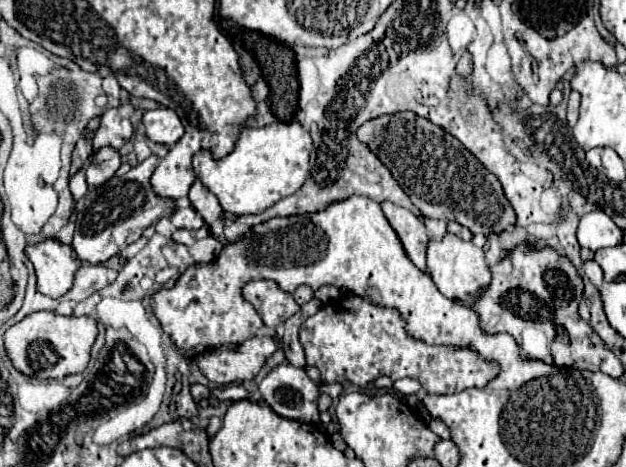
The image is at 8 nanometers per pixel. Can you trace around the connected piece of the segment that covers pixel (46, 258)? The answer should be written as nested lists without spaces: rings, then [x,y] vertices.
[[[45,240],[43,244],[35,244],[25,248],[25,254],[29,256],[29,260],[35,266],[35,274],[37,274],[37,290],[49,298],[61,298],[63,294],[67,294],[73,286],[75,280],[75,272],[77,272],[77,260],[71,252],[69,246],[63,246],[57,240]]]

